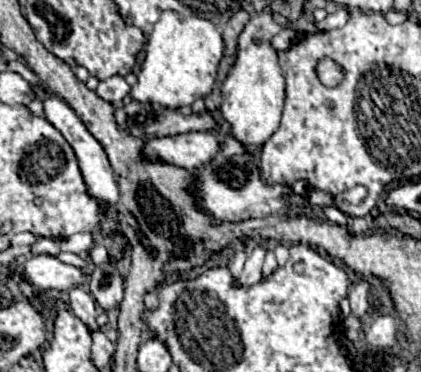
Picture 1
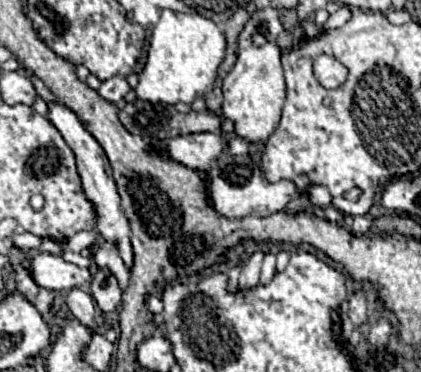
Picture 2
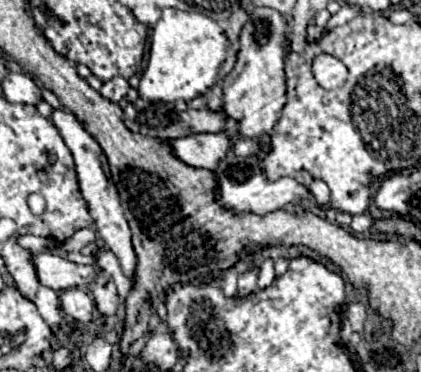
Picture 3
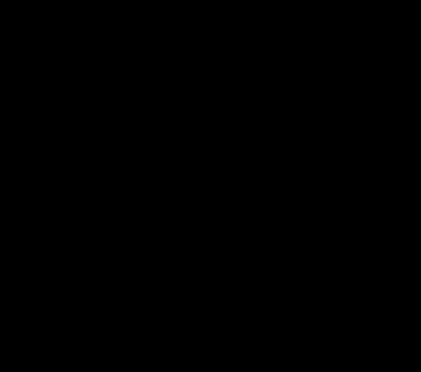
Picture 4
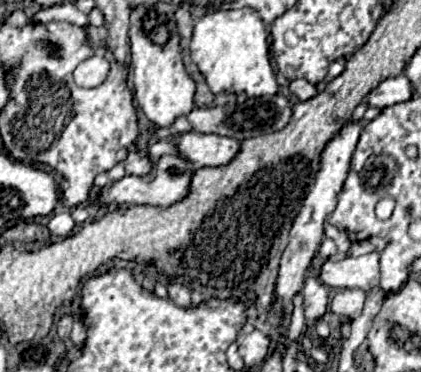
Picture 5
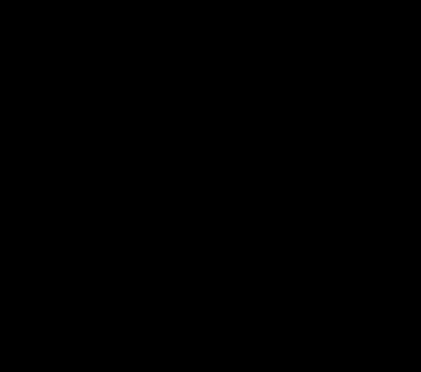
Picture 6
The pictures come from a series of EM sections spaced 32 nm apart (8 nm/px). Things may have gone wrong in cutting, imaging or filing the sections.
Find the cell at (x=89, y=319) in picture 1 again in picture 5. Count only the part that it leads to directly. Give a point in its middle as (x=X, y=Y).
(x=348, y=304)

